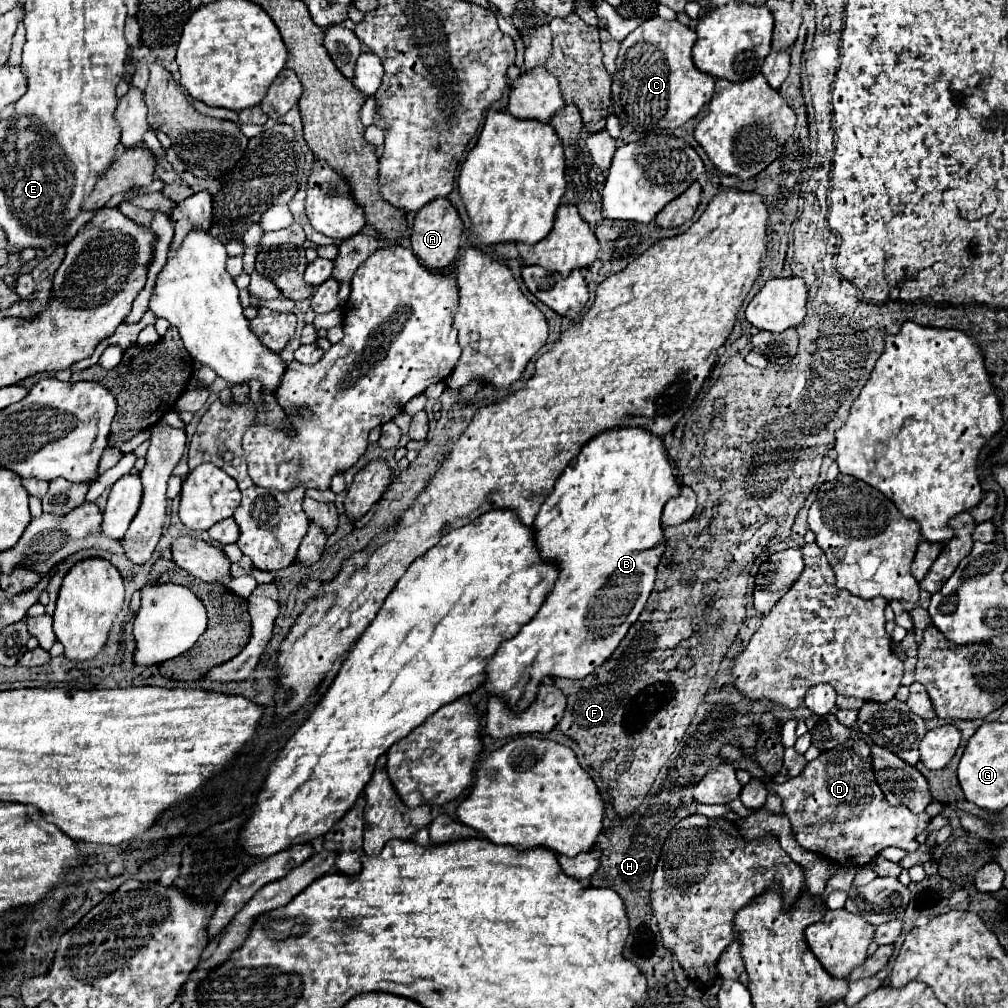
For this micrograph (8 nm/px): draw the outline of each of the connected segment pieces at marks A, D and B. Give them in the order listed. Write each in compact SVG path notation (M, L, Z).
M438 197L436 201L430 201L428 205L424 205L424 209L416 211L414 227L410 233L410 245L412 245L412 251L418 255L418 259L426 267L446 269L454 261L454 257L458 255L462 239L464 239L462 219L460 219L456 207L448 199Z
M848 739L836 749L820 753L800 775L782 785L770 785L784 803L784 813L796 831L796 841L812 853L838 863L862 867L886 847L910 851L916 835L922 833L930 817L914 815L906 807L892 807L876 783L870 745L864 739Z
M644 427L608 429L582 447L578 457L574 457L558 477L554 491L540 507L532 525L540 555L560 563L560 577L540 611L516 637L504 641L492 657L484 683L490 695L498 693L514 709L524 709L528 701L534 701L536 689L544 677L582 679L612 655L654 589L656 565L664 551L664 547L660 547L664 541L660 523L662 507L670 497L676 497L676 493L680 493L680 483L664 441Z

